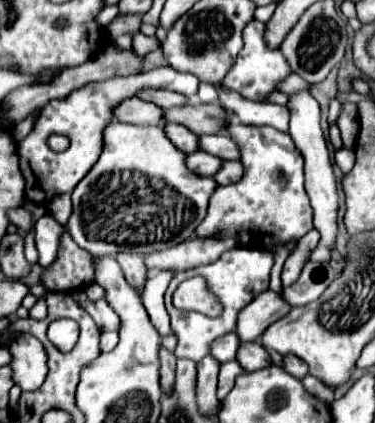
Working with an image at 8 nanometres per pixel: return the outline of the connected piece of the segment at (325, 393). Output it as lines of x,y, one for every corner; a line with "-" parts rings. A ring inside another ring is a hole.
307,375
307,377
303,379
303,387
307,389
307,393
315,395
317,399
323,399
327,405
331,405
331,403
333,403
333,387
325,385
325,383
323,383
323,381
319,381
317,377

